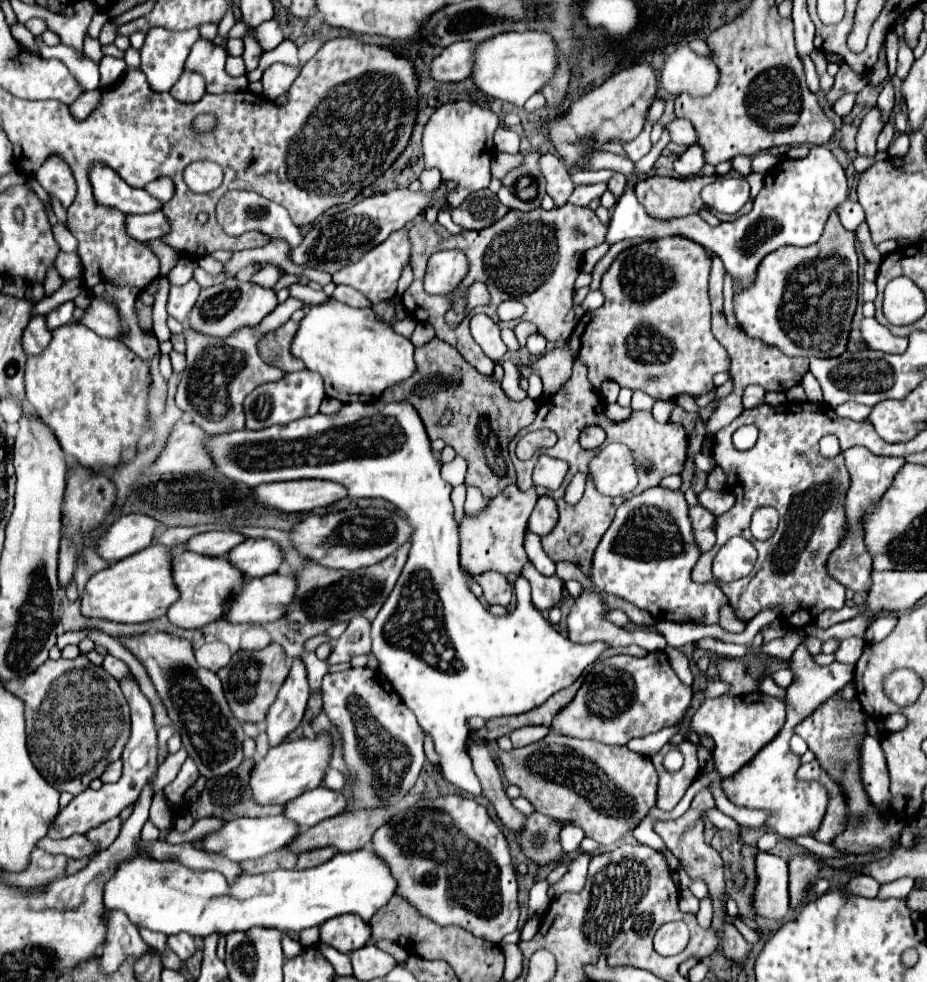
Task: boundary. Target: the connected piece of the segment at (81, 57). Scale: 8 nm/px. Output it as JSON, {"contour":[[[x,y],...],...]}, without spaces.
{"contour":[[[39,38],[35,39],[39,53],[43,58],[59,58],[67,66],[75,81],[85,89],[97,89],[99,87],[99,71],[97,63],[91,61],[85,53],[79,53],[77,49],[63,44],[54,47],[47,46]]]}

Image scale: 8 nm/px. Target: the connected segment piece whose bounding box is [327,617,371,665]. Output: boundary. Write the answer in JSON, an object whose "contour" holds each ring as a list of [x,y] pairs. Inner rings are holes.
{"contour":[[[355,617],[347,631],[335,641],[333,651],[327,659],[329,665],[351,661],[355,655],[365,655],[371,651],[371,635],[369,635],[369,621],[363,617]]]}

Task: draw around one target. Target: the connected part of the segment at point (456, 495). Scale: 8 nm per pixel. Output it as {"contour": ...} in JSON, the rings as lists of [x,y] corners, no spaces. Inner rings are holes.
{"contour":[[[457,485],[451,493],[451,501],[453,501],[453,507],[455,507],[455,521],[457,525],[461,523],[461,519],[465,517],[463,513],[463,503],[465,503],[465,485]]]}

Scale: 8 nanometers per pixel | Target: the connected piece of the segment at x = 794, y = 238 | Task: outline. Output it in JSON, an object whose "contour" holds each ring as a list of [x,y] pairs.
{"contour":[[[821,145],[821,147],[811,147],[809,155],[803,159],[785,157],[783,161],[779,161],[771,171],[765,173],[765,185],[755,197],[753,209],[747,215],[737,217],[735,221],[721,223],[719,227],[711,227],[699,215],[687,215],[687,217],[669,219],[669,221],[653,219],[639,205],[633,193],[633,187],[629,185],[625,187],[625,193],[615,205],[605,243],[613,245],[617,241],[633,239],[633,237],[661,239],[669,235],[683,235],[703,245],[707,251],[715,253],[717,257],[721,257],[721,261],[725,263],[725,269],[733,275],[733,279],[751,283],[757,273],[757,265],[771,251],[783,245],[805,247],[819,241],[829,213],[845,199],[847,199],[845,171],[841,163],[833,157],[833,153],[825,145]]]}

